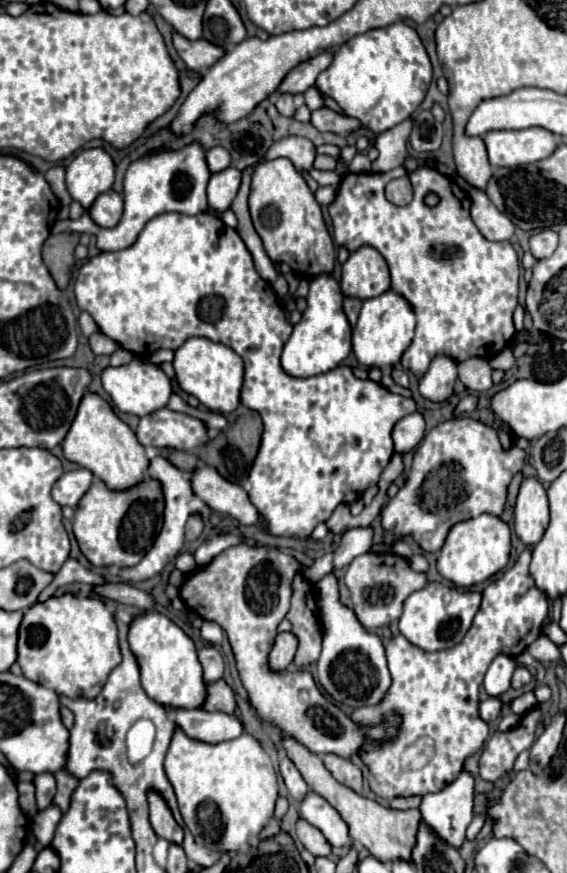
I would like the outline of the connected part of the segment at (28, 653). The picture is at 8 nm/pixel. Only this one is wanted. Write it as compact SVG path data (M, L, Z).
M62 593L24 611L18 629L18 663L26 679L46 681L58 695L92 699L120 661L118 627L100 597Z

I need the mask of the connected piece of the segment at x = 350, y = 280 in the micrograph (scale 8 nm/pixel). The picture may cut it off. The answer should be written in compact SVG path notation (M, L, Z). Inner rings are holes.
M362 245L350 253L342 265L342 293L358 299L372 299L390 287L388 265L384 257L370 245Z

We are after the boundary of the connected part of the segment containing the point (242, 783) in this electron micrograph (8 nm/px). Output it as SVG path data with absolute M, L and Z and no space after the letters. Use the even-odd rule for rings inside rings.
M176 727L164 759L164 771L174 787L186 827L198 843L212 851L238 851L252 833L260 833L274 817L278 797L276 771L268 753L252 735L204 743ZM202 811L208 811L208 815L202 815Z

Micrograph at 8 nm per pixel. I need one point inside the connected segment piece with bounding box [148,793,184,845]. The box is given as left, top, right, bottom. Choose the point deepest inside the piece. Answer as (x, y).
(163, 823)

